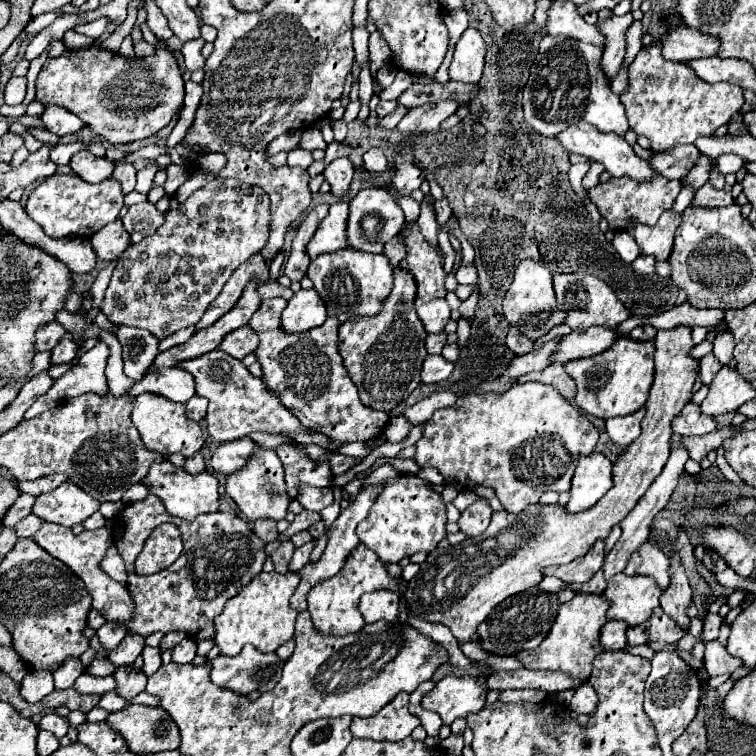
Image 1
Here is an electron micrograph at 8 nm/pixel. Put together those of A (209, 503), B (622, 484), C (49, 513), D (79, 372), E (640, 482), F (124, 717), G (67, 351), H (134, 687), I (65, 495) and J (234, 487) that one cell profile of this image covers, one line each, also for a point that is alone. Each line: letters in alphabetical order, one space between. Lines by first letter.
A
B E
C I
D
F
G
H
J

